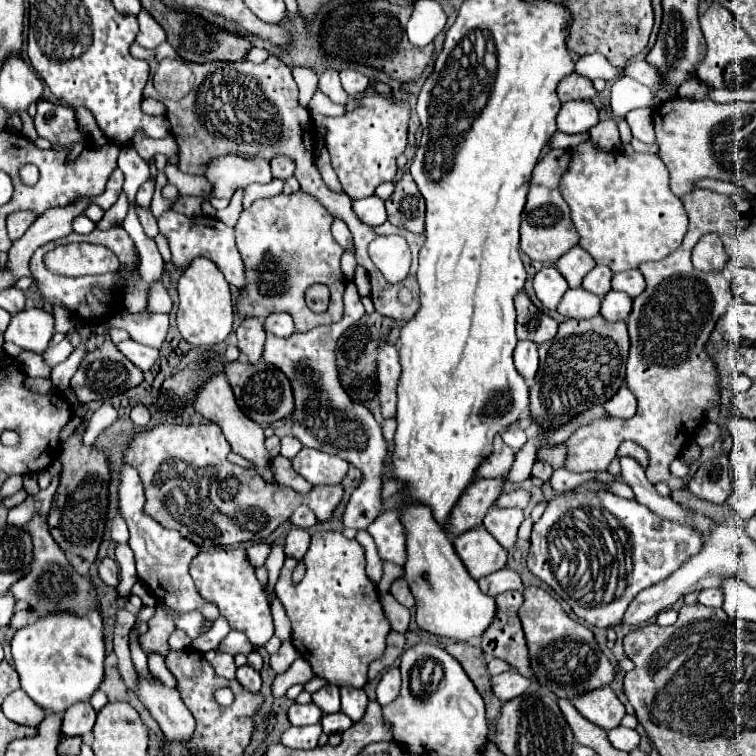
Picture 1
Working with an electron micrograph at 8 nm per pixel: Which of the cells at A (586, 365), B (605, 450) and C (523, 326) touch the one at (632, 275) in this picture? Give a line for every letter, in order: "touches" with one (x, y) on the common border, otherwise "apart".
A: apart
B: touches (645, 283)
C: apart

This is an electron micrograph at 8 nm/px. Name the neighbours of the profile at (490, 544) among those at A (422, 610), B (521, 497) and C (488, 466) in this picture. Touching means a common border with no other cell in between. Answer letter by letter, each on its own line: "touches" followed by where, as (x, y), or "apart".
A: touches (461, 560)
B: apart
C: apart

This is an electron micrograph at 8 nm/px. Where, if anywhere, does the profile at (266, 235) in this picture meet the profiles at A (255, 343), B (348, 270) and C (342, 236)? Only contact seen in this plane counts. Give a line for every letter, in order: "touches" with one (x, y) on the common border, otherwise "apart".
A: touches (254, 316)
B: touches (341, 268)
C: touches (334, 237)

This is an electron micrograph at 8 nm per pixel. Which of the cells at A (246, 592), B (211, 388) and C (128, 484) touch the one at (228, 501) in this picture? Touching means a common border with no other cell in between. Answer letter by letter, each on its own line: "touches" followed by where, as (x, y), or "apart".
A: touches (222, 546)
B: touches (222, 432)
C: touches (153, 516)

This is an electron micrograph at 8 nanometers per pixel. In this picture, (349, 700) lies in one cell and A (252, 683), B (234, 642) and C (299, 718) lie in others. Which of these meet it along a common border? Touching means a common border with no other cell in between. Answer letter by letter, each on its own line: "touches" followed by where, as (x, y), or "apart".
A: apart
B: apart
C: apart

